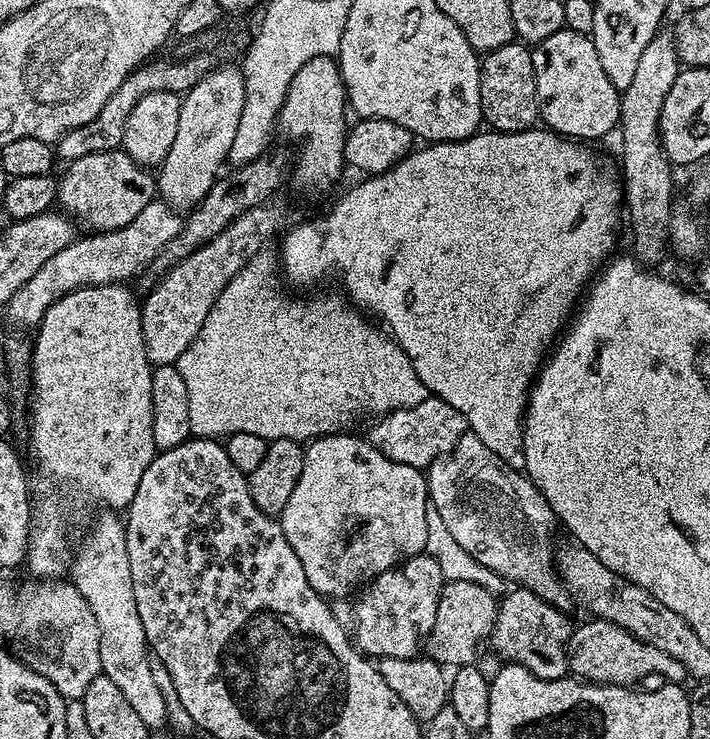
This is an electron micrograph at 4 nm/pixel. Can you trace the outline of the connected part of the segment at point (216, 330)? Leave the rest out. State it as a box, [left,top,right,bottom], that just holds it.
[178,254,430,442]

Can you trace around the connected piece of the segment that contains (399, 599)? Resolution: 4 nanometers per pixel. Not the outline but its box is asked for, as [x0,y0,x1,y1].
[354,554,445,658]

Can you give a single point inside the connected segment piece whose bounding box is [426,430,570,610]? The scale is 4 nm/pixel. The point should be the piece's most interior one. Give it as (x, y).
(496, 514)

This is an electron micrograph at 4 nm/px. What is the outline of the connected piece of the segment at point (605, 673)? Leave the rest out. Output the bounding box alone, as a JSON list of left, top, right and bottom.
[568,618,686,686]

